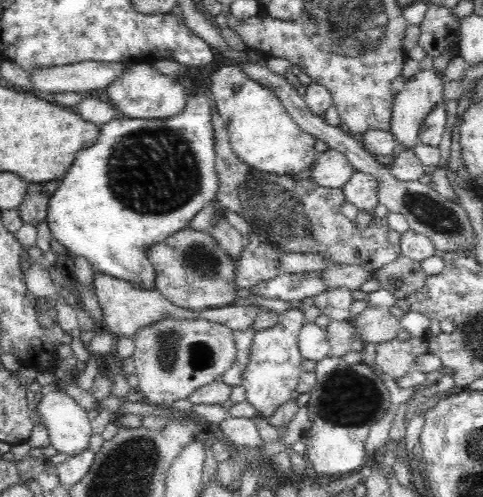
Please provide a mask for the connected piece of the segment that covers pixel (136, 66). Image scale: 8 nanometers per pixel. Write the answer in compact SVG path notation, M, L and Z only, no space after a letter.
M134 63L126 66L120 78L106 86L110 104L119 115L138 119L166 119L176 116L185 106L188 95L174 77L158 72L150 63Z

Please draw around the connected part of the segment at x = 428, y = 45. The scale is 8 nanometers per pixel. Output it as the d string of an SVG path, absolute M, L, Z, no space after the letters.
M426 4L424 19L420 22L419 46L426 50L428 56L436 58L438 52L452 42L460 40L458 26L462 24L462 18L452 14L451 9L435 5Z

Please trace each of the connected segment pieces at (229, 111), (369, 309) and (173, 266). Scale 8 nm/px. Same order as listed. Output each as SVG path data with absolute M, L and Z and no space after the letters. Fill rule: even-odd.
M239 65L219 67L210 76L212 94L216 97L217 114L224 119L232 150L238 159L261 172L295 175L313 163L319 152L314 149L317 138L292 120L275 92L252 80Z
M367 305L366 310L352 319L356 331L360 332L364 344L381 343L396 338L401 325L399 319L390 312L389 307Z
M187 227L154 244L147 254L156 271L156 288L175 306L204 311L229 306L236 300L235 261L220 247L209 230L198 231Z

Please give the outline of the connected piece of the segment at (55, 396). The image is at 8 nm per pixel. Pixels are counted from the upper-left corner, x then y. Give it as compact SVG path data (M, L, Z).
M62 386L47 391L38 402L37 411L52 446L63 458L88 449L92 436L88 411L78 406Z

